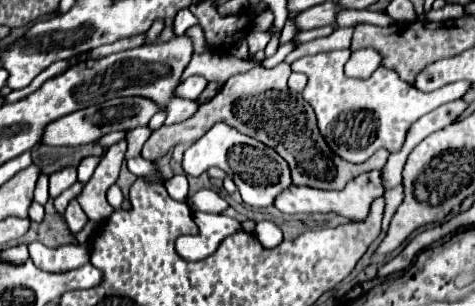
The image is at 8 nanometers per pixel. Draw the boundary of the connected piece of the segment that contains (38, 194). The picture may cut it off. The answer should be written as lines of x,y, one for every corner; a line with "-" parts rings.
43,174
43,176
39,176
39,182
37,182
37,187
34,190
33,201
45,205
49,198
49,178

